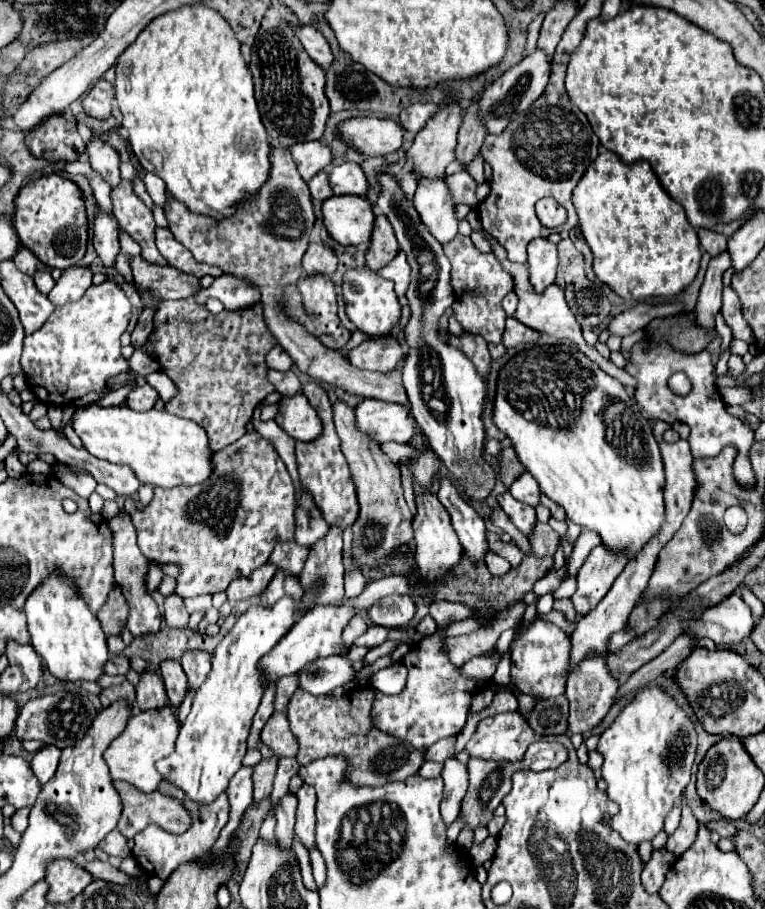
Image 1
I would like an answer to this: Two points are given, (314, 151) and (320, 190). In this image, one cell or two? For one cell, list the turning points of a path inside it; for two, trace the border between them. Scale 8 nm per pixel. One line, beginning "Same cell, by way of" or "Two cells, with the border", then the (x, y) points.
Two cells, with the border (308, 184), (312, 180), (312, 177), (314, 177), (314, 175), (319, 174), (320, 171), (330, 169)

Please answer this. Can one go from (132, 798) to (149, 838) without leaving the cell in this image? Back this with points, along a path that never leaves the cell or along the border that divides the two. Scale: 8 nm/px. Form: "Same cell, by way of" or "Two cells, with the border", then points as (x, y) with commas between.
Two cells, with the border (132, 842), (136, 835), (139, 835), (151, 824), (157, 824), (157, 826), (173, 834), (185, 833), (190, 828), (191, 817), (184, 809), (184, 806)

